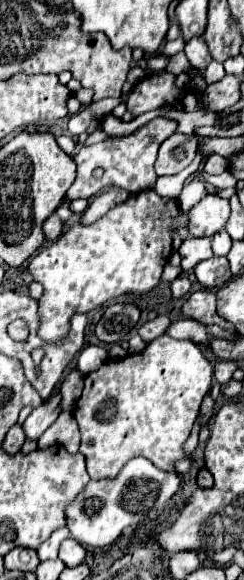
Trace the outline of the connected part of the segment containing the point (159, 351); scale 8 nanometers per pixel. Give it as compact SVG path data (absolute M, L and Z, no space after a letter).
M157 337L141 353L131 353L123 359L105 361L97 371L85 375L85 389L75 405L73 417L81 431L79 451L87 459L87 471L93 481L115 477L121 467L133 457L145 457L161 471L175 471L175 463L185 459L183 445L191 435L197 411L203 397L213 385L213 365L205 359L193 341Z

